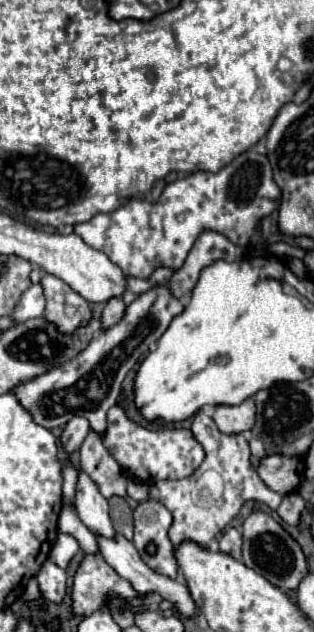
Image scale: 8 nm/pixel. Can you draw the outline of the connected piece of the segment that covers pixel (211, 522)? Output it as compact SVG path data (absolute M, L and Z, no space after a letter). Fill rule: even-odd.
M202 409L192 419L192 433L206 451L206 459L202 461L202 465L186 479L152 483L148 489L148 499L160 501L172 513L172 525L168 529L172 545L178 545L184 539L192 539L206 547L208 541L238 515L246 501L262 501L272 511L276 511L284 495L266 487L260 481L258 473L250 467L250 449L242 433L226 435L218 431L212 417L206 415Z

